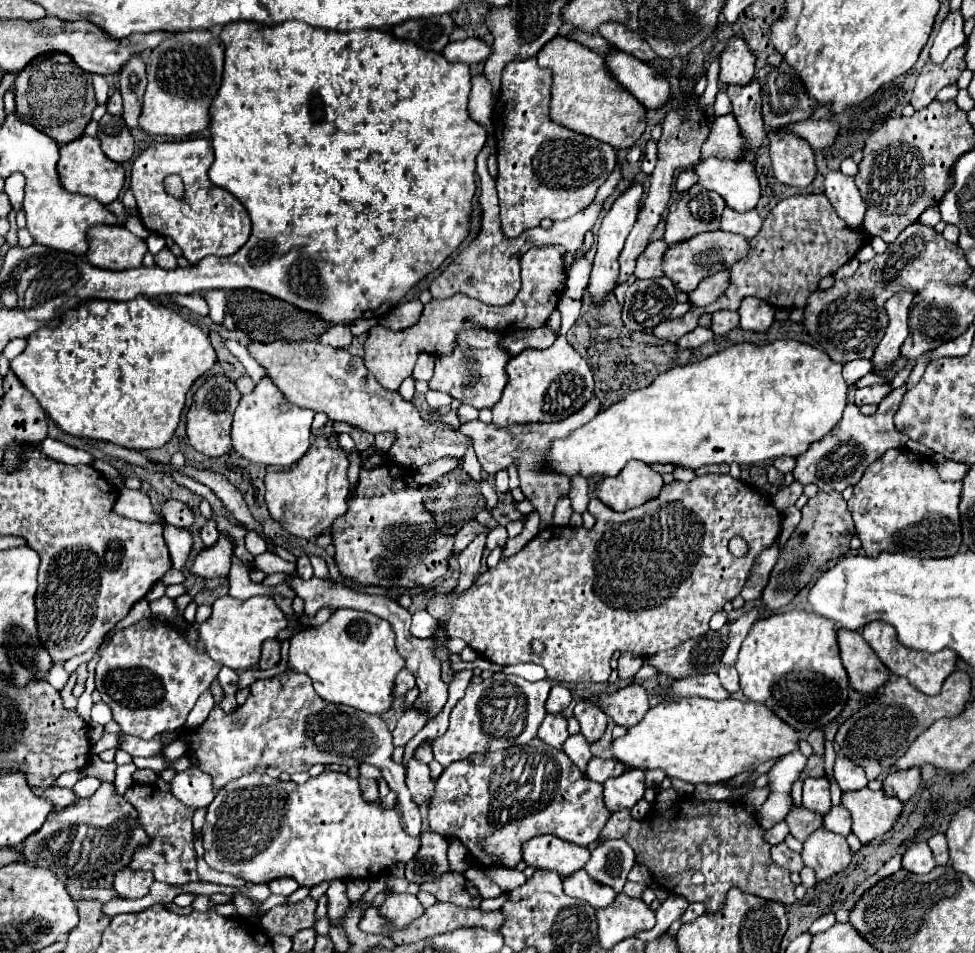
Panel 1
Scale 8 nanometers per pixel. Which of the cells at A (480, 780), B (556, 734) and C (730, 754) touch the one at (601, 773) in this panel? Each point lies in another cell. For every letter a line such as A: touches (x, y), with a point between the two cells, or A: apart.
A: touches (592, 779)
B: apart
C: touches (621, 761)

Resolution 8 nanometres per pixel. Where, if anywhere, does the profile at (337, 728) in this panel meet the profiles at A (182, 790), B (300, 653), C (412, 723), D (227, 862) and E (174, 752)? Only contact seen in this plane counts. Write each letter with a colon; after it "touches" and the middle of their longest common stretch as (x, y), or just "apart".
A: touches (206, 773)
B: touches (326, 699)
C: touches (392, 739)
D: touches (247, 774)
E: touches (185, 742)

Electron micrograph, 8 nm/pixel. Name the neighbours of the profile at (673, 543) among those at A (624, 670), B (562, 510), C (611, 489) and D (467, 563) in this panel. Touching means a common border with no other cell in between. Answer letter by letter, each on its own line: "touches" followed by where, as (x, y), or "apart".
A: touches (634, 652)
B: touches (561, 526)
C: touches (632, 507)
D: touches (468, 589)

